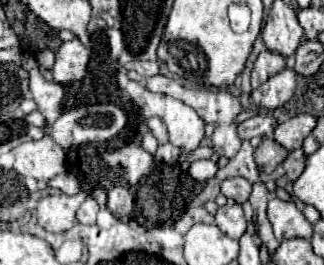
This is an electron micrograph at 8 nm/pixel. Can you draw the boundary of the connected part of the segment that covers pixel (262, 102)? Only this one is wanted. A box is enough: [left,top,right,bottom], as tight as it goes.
[252,68,296,110]

